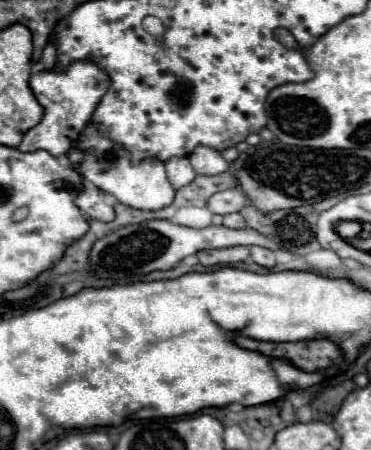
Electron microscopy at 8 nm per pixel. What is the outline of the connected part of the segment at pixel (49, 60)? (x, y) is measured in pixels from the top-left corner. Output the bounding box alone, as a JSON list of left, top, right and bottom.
[40,43,56,71]

